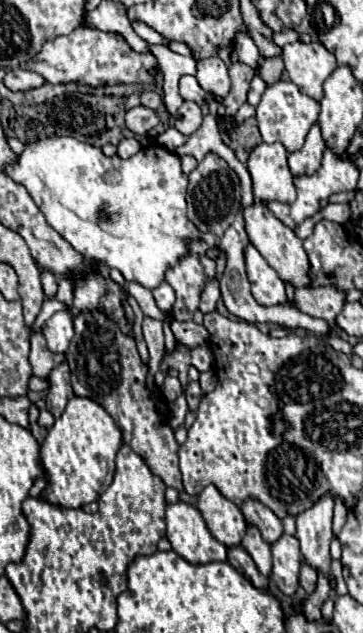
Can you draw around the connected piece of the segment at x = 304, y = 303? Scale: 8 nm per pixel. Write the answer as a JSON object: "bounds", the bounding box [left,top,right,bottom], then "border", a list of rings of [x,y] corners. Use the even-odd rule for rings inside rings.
{"bounds":[287,287,345,321],"border":[[[305,287],[305,289],[295,289],[293,301],[287,301],[287,305],[311,315],[319,317],[325,321],[333,321],[341,307],[345,303],[345,293],[337,291],[335,287]]]}

